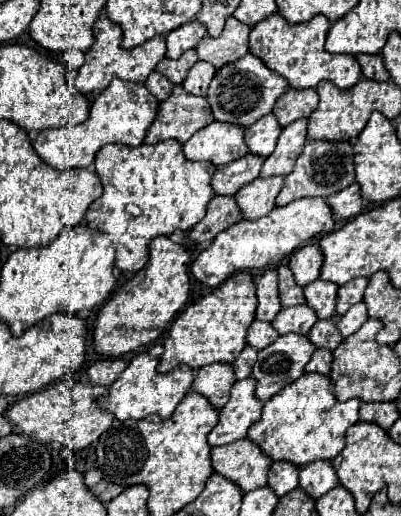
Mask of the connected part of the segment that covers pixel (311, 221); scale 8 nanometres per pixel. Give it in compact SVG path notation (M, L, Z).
M303 197L289 205L275 207L269 215L257 221L241 219L229 229L221 231L213 239L213 243L205 251L201 251L201 255L193 261L191 273L197 277L197 281L217 287L219 283L223 283L225 279L229 279L239 271L277 265L293 249L297 249L299 245L303 245L305 241L309 241L319 233L331 233L333 227L335 227L335 221L327 201L319 197Z

